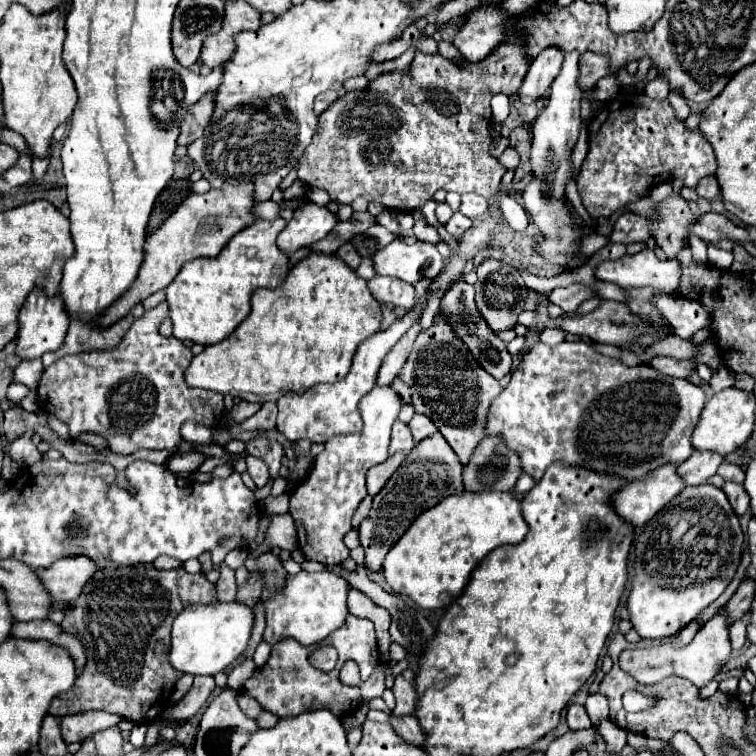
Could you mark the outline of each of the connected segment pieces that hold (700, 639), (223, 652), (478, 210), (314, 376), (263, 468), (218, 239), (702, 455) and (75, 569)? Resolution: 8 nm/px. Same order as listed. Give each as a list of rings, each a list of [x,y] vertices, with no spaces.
[[[714,614],[698,632],[698,636],[690,642],[690,646],[682,650],[674,650],[672,646],[652,646],[652,648],[640,648],[640,650],[624,650],[620,654],[620,666],[624,672],[628,672],[634,680],[640,684],[656,684],[664,680],[670,674],[676,674],[680,678],[690,680],[694,686],[704,688],[728,662],[732,654],[730,646],[730,624],[726,620],[726,614]]]
[[[214,602],[214,604],[190,604],[178,614],[172,626],[170,664],[186,674],[214,676],[232,666],[234,660],[246,650],[254,628],[254,612],[242,602]]]
[[[464,194],[462,196],[462,204],[460,204],[460,212],[468,218],[478,218],[488,210],[488,200],[484,196],[476,196],[476,194]]]
[[[312,252],[290,268],[290,274],[278,290],[258,290],[252,298],[252,312],[248,318],[226,338],[214,346],[206,346],[204,352],[192,358],[184,372],[186,382],[192,388],[214,390],[220,394],[232,394],[246,402],[276,402],[286,392],[306,392],[310,386],[322,382],[338,382],[352,366],[356,348],[380,330],[382,308],[372,296],[368,282],[356,274],[336,254]]]
[[[246,456],[246,464],[248,464],[248,472],[250,472],[254,484],[256,484],[258,488],[262,488],[262,486],[268,482],[268,478],[270,478],[270,476],[268,476],[268,466],[266,466],[262,460],[254,458],[254,456]]]
[[[226,182],[222,188],[212,188],[206,194],[190,194],[178,210],[168,216],[168,220],[152,234],[146,242],[146,262],[142,262],[142,270],[138,274],[138,282],[110,308],[110,314],[106,318],[100,318],[100,326],[110,326],[116,320],[124,318],[134,304],[142,302],[150,294],[164,290],[176,276],[182,264],[200,258],[200,256],[218,256],[222,248],[228,244],[228,240],[250,226],[254,216],[254,182],[242,182],[242,184],[230,184]]]
[[[694,452],[686,462],[678,466],[678,474],[686,478],[688,486],[704,484],[710,476],[716,474],[718,466],[724,462],[724,456],[718,452]]]
[[[70,556],[54,562],[42,572],[42,582],[50,590],[56,604],[72,602],[94,578],[98,564],[88,556]]]

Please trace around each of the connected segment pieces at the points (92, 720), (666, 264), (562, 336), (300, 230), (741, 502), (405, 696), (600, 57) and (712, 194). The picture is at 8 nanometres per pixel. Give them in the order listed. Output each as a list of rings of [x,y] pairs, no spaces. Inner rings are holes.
[[[82,712],[72,714],[60,720],[64,742],[82,742],[88,736],[94,736],[100,730],[106,730],[110,726],[118,726],[122,722],[122,716],[108,714],[108,712]]]
[[[652,250],[626,254],[614,262],[602,262],[596,278],[614,282],[622,288],[652,288],[666,298],[680,296],[682,264],[678,260],[660,260]]]
[[[546,328],[542,334],[540,334],[540,340],[544,344],[550,344],[550,346],[558,346],[566,340],[566,332],[564,330],[558,330],[558,328]]]
[[[304,202],[300,208],[294,210],[292,220],[278,234],[278,246],[286,254],[292,254],[298,248],[304,248],[322,240],[336,224],[338,224],[338,216],[330,212],[328,206]]]
[[[726,482],[722,490],[726,492],[726,496],[728,496],[728,500],[730,500],[730,504],[738,516],[742,516],[750,508],[748,506],[748,494],[746,494],[744,486],[740,486],[736,482]]]
[[[398,676],[392,690],[394,690],[394,696],[396,696],[396,708],[392,710],[392,714],[394,716],[414,716],[416,708],[418,708],[416,688],[410,682],[406,682],[402,676]]]
[[[586,52],[580,62],[580,82],[582,88],[592,88],[600,78],[610,74],[610,58],[606,54]]]
[[[708,176],[704,178],[700,184],[698,184],[698,196],[700,198],[708,198],[708,200],[714,200],[714,198],[720,198],[722,196],[722,190],[718,186],[718,180],[716,176]]]

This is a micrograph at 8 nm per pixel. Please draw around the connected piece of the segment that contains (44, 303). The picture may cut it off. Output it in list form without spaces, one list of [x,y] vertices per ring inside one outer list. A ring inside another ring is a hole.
[[[30,294],[26,300],[26,306],[20,310],[20,328],[16,338],[16,356],[20,360],[36,360],[42,358],[46,352],[56,352],[66,336],[70,318],[62,314],[62,302],[58,302],[58,296],[46,298],[44,294]]]

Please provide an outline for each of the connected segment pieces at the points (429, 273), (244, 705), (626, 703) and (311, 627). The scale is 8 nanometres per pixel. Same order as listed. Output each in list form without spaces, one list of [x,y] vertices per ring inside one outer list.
[[[394,240],[386,248],[378,250],[372,260],[374,260],[378,274],[394,276],[410,284],[416,284],[424,276],[430,280],[436,278],[444,264],[438,248],[422,240],[414,244],[404,244],[400,240]]]
[[[238,694],[238,706],[240,706],[240,710],[246,714],[246,716],[250,716],[250,718],[258,718],[258,714],[262,714],[262,706],[254,700],[254,698],[250,698],[250,696],[246,696],[246,694]]]
[[[628,690],[622,698],[623,707],[628,710],[628,712],[638,712],[638,710],[644,710],[646,706],[650,706],[650,698],[646,698],[644,694],[638,694],[634,690]]]
[[[300,572],[296,576],[288,576],[286,578],[286,586],[280,592],[270,592],[264,590],[262,598],[264,598],[264,606],[266,606],[266,632],[264,632],[264,642],[268,644],[276,644],[278,640],[290,636],[294,640],[298,640],[304,646],[310,644],[318,644],[322,642],[328,634],[332,634],[334,630],[338,630],[340,626],[344,626],[346,618],[348,618],[348,592],[350,592],[350,584],[346,578],[340,578],[338,574],[332,572]]]

